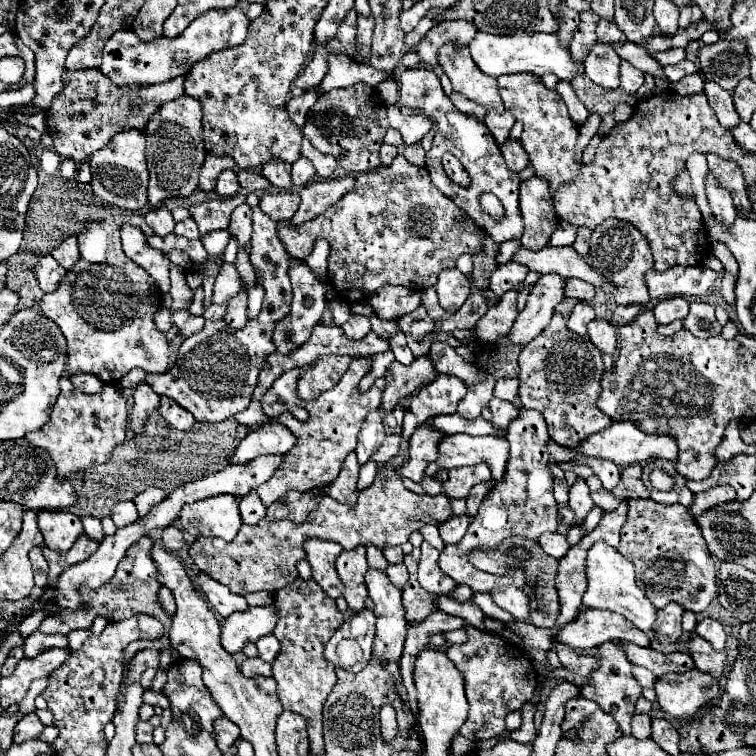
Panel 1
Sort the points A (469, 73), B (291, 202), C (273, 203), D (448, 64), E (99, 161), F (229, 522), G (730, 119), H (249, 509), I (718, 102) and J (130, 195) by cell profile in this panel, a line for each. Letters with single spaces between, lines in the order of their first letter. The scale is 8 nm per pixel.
A D
B C
E J
F
G I
H

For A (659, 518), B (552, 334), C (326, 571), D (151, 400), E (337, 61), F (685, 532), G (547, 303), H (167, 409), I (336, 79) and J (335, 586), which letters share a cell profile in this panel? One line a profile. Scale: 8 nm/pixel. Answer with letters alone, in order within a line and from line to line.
A F
B
C J
D
E I
G
H

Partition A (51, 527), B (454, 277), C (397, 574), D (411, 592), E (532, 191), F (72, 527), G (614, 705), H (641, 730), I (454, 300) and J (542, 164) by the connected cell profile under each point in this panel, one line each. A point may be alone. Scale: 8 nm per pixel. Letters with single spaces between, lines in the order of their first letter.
A F
B I
C
D
E
G
H
J

